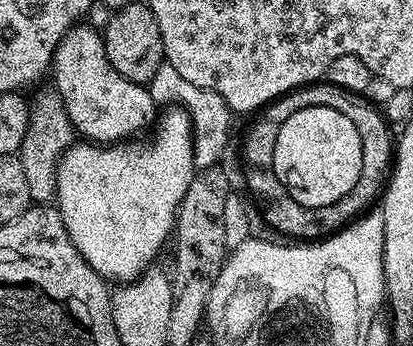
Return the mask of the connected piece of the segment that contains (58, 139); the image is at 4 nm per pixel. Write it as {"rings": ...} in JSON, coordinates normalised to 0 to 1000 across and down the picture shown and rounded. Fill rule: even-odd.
{"rings":[[[116,254],[87,277],[85,295],[70,306],[70,358],[61,382],[61,405],[51,405],[51,428],[41,454],[51,462],[51,486],[61,486],[61,523],[70,532],[70,566],[77,587],[123,590],[136,581],[138,491],[143,462],[169,422],[184,419],[186,390],[167,347],[167,324],[157,324],[157,301],[140,260]]]}

